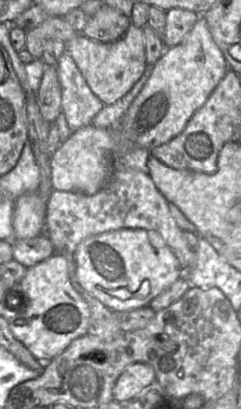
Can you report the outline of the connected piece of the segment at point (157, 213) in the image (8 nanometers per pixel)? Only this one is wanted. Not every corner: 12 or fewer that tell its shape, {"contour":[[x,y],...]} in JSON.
{"contour":[[115,165],[96,194],[53,190],[56,253],[92,235],[155,230],[188,271],[195,251],[148,173]]}

